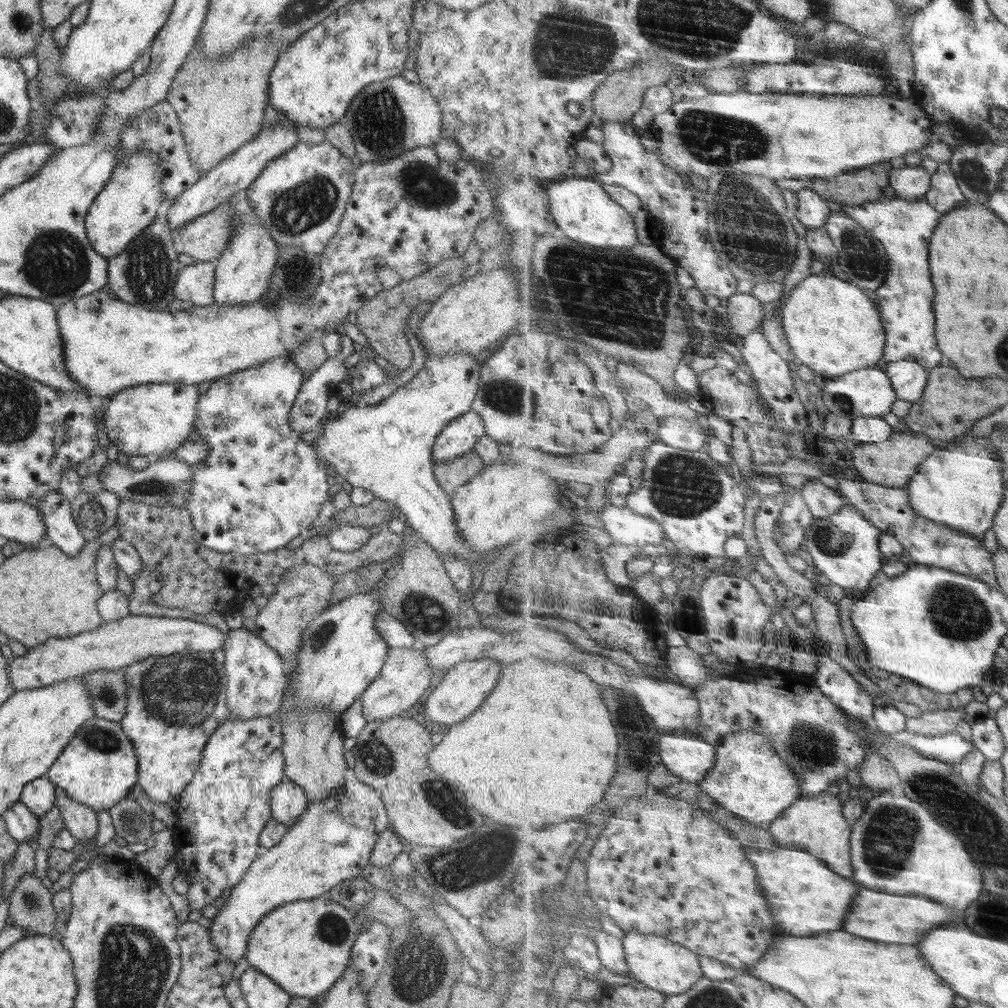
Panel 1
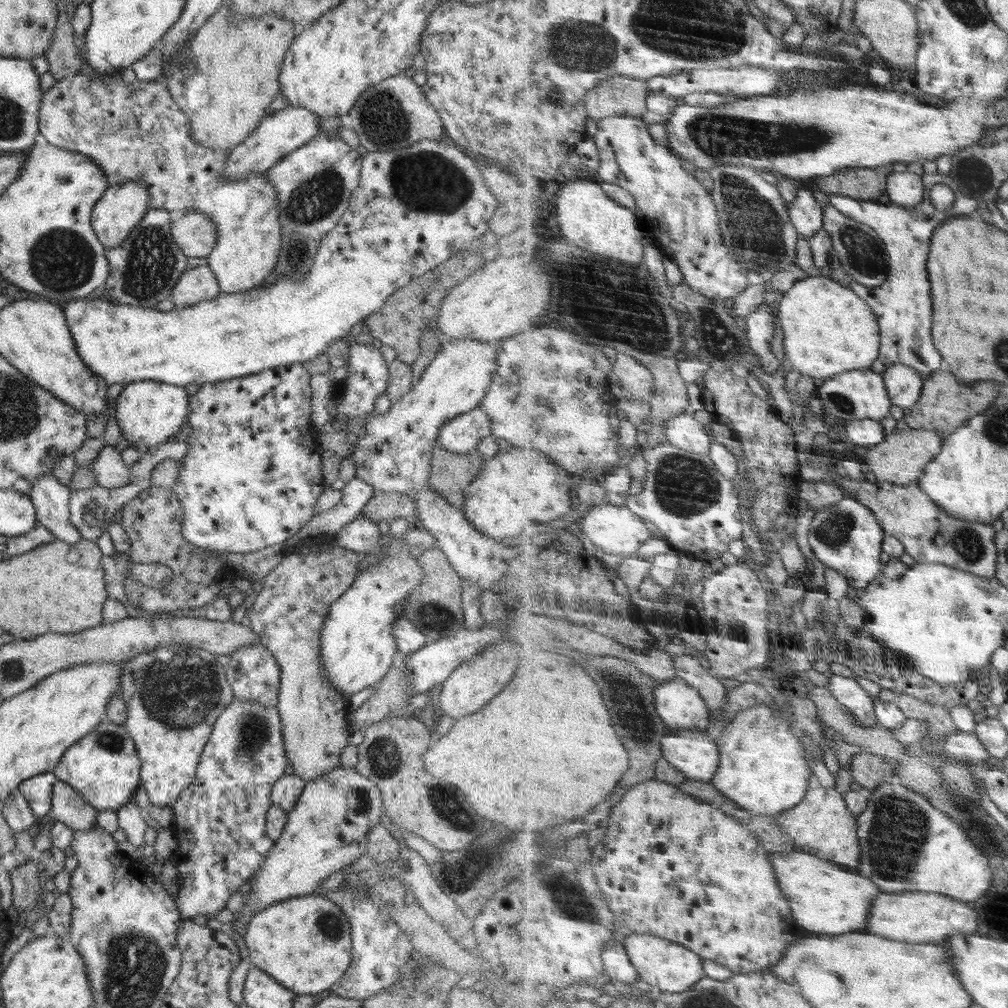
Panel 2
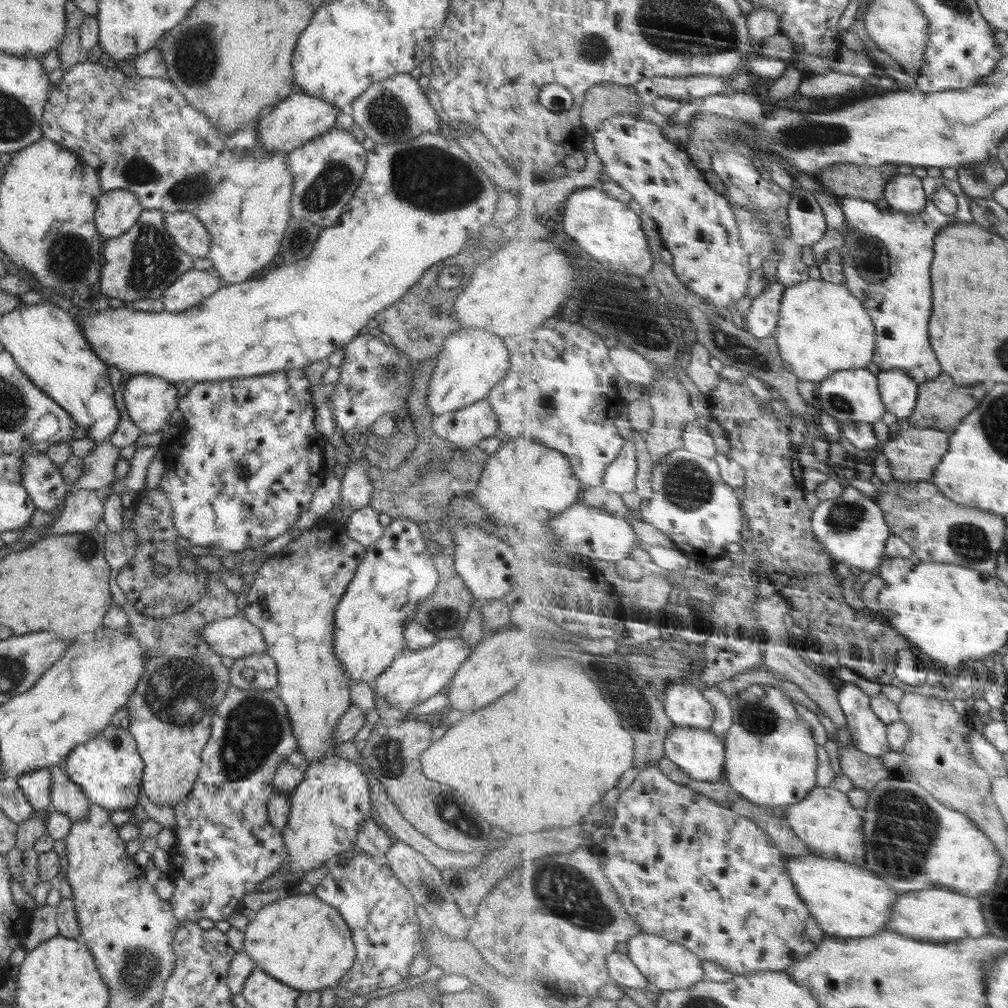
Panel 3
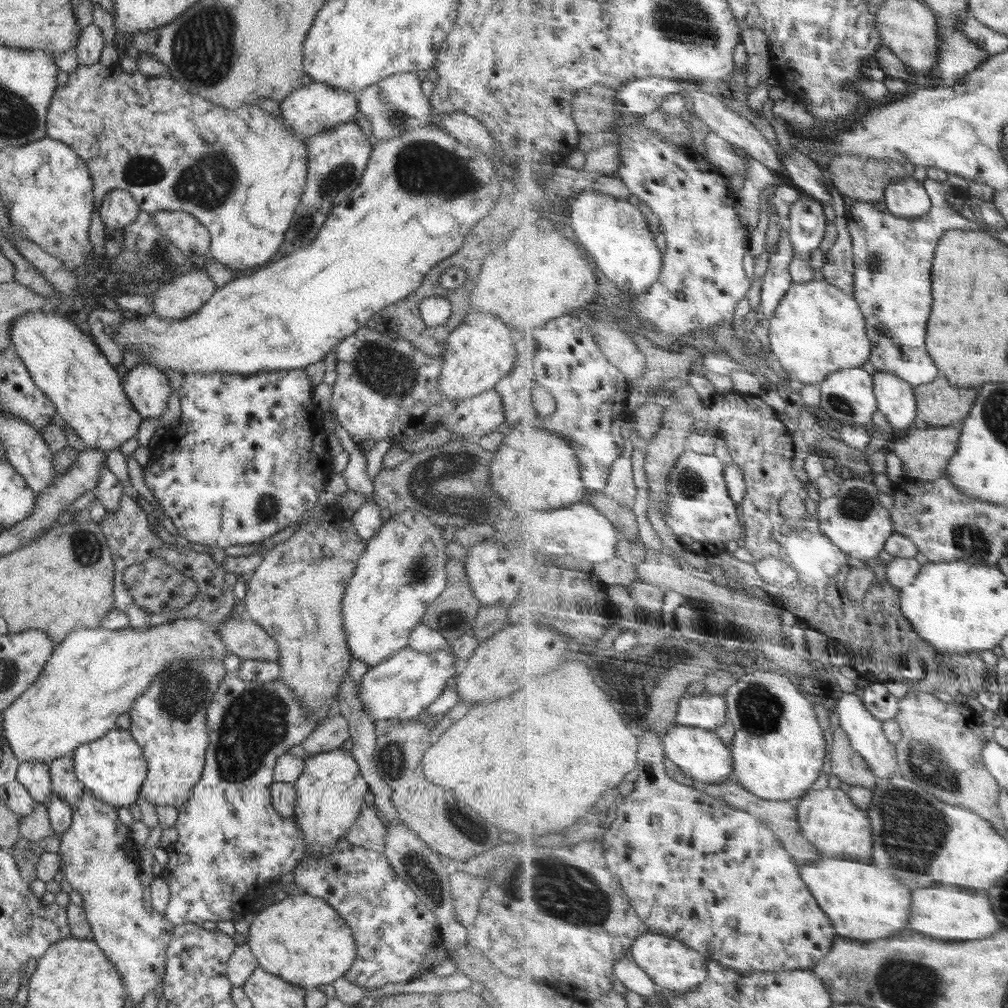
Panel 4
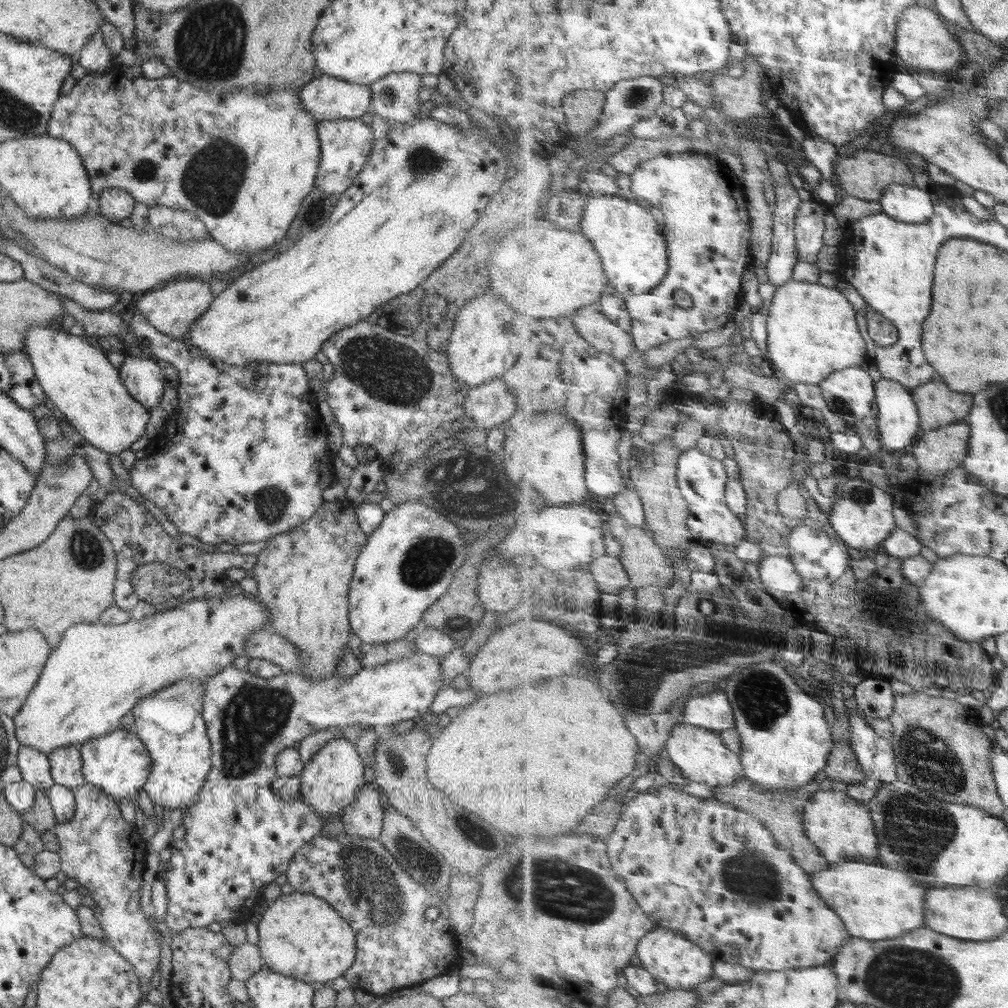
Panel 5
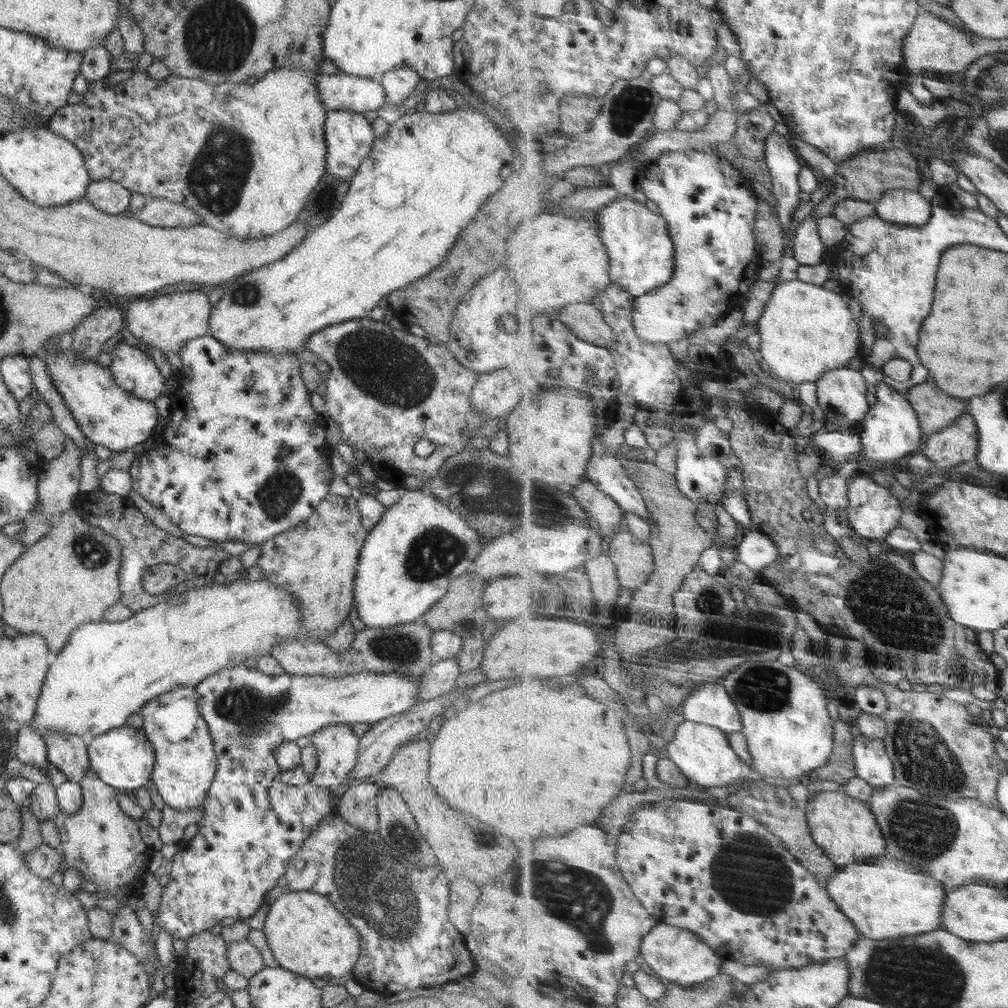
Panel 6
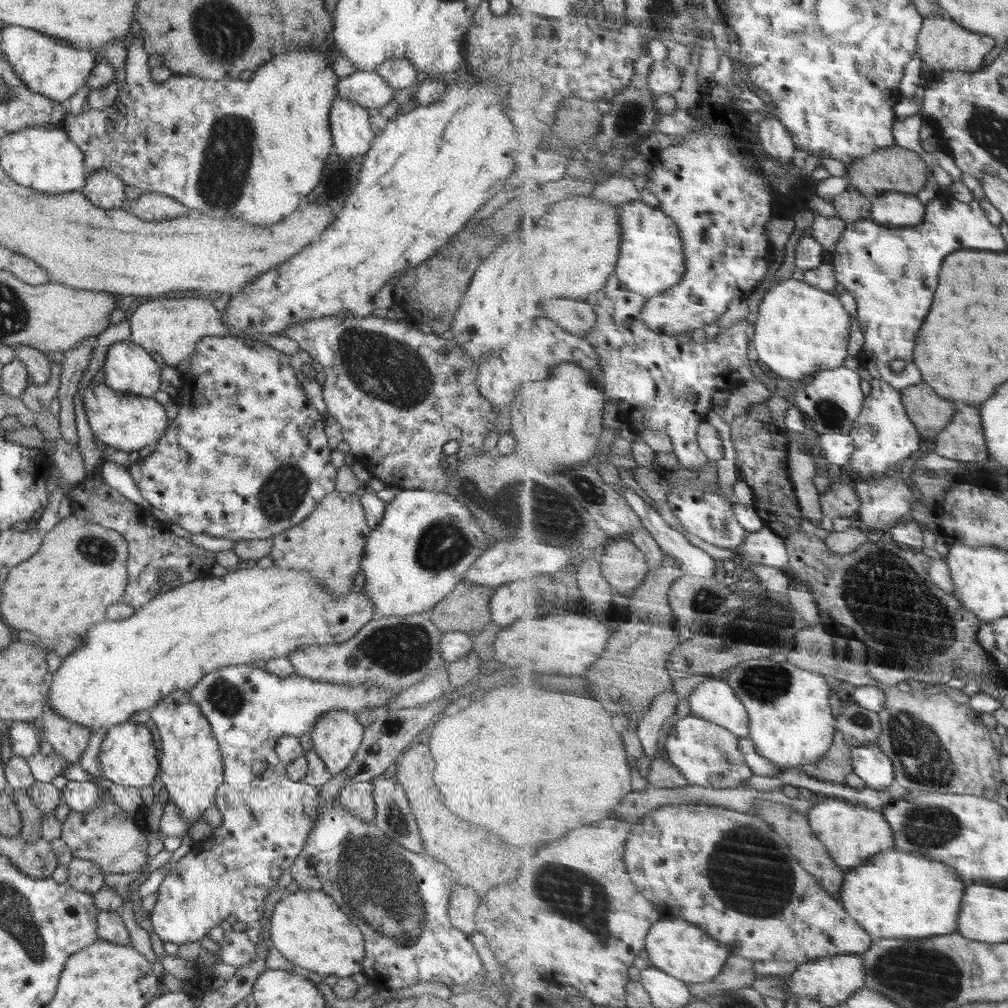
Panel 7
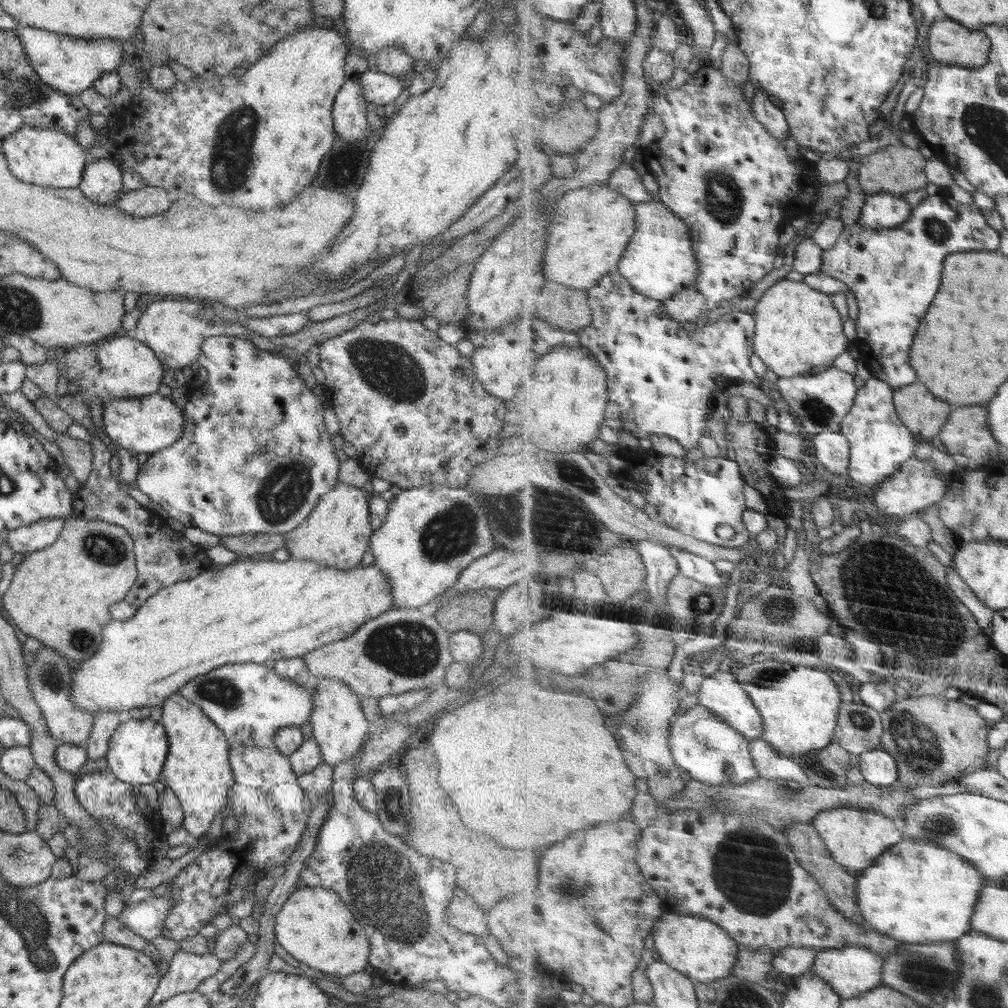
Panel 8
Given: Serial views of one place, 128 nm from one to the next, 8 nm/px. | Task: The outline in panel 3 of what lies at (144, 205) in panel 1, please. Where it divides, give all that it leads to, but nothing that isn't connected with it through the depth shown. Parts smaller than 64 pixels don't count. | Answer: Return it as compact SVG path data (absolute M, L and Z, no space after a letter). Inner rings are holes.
M126 190L104 191L97 199L96 230L108 240L125 234L143 212L136 196Z

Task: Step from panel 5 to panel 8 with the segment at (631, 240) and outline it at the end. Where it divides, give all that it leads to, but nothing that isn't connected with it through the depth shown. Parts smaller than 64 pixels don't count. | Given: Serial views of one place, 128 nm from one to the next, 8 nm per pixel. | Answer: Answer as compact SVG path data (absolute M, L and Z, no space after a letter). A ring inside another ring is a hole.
M661 201L637 204L638 230L619 264L619 271L636 290L658 300L670 300L683 291L693 293L702 274L690 225Z

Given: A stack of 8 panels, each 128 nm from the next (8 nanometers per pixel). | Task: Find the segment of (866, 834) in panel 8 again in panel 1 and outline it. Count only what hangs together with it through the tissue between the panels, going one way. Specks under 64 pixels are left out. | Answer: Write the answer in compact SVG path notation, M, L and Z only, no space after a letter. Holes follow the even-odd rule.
M826 790L818 796L804 797L798 800L798 803L792 804L780 818L773 822L770 831L776 835L779 846L810 851L824 859L840 875L854 878L852 836L855 827L844 815L844 808L840 796L832 795Z

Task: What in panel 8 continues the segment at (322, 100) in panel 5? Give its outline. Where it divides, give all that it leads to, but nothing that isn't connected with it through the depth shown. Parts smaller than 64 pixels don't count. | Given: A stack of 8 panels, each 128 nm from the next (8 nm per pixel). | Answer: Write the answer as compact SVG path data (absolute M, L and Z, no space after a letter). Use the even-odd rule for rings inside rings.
M373 68L360 74L358 81L362 85L366 102L385 106L388 103L400 102L406 95L407 81Z

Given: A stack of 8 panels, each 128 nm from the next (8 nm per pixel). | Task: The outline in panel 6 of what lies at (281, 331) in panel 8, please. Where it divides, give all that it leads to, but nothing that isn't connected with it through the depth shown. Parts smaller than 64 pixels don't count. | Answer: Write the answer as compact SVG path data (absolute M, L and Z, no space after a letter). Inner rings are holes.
M369 316L326 326L312 333L312 335L304 341L304 347L308 348L310 352L314 352L318 360L326 362L328 368L330 368L330 370L324 374L323 388L321 390L321 394L325 400L325 410L327 411L325 419L332 419L340 425L342 441L357 451L362 450L368 459L367 462L372 467L372 470L376 472L378 478L390 482L397 493L405 489L422 490L424 480L430 480L430 478L438 476L446 460L470 450L468 442L470 442L474 436L478 435L478 430L480 430L479 426L485 421L484 413L472 407L472 403L470 403L470 392L472 387L476 384L478 374L464 367L464 365L460 364L460 361L456 361L456 357L454 357L452 351L448 349L446 343L434 344L426 340L426 337L411 334L407 329L398 330L390 327L387 320L376 322L376 320L372 320ZM422 439L430 440L430 442L434 442L435 444L436 450L426 458L419 458L413 450L414 444Z

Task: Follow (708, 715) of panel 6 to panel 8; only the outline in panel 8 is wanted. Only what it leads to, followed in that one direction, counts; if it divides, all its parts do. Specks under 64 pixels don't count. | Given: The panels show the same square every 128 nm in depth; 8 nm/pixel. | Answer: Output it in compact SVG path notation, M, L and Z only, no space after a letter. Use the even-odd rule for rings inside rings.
M716 672L716 674L708 677L701 686L698 699L698 704L712 709L725 721L728 721L731 730L738 731L750 740L764 736L767 728L764 715L760 712L758 705L754 703L751 694L744 689L736 672Z

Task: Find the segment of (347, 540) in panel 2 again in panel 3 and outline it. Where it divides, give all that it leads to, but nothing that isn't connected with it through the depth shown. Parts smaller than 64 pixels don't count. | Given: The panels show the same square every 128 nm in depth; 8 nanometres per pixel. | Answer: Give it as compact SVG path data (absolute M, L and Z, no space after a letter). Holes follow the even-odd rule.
M368 504L346 516L344 525L352 539L364 545L364 548L374 544L382 536L384 528L378 521L379 512Z

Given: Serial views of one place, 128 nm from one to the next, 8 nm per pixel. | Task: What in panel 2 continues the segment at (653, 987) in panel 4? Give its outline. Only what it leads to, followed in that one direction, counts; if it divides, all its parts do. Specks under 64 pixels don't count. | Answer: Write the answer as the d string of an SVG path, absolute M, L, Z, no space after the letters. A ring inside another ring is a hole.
M614 940L606 944L603 951L603 959L607 968L607 974L612 979L624 983L638 982L641 978L640 971L632 962L625 944Z

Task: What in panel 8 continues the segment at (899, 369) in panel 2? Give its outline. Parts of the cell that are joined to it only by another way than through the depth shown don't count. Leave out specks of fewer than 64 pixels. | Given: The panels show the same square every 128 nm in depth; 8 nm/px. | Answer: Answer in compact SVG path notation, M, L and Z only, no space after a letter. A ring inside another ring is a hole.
M872 376L860 389L852 411L844 419L842 433L852 444L850 482L871 489L880 487L888 478L898 474L905 463L916 457L918 440L913 430L900 418L895 400L896 392L891 384Z

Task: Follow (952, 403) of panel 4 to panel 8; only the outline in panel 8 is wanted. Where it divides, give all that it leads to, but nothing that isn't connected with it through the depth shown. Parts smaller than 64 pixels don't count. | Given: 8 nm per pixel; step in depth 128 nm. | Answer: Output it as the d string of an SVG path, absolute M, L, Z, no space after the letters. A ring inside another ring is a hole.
M924 384L900 387L895 400L900 418L913 430L918 443L938 442L954 411L948 402L938 400Z

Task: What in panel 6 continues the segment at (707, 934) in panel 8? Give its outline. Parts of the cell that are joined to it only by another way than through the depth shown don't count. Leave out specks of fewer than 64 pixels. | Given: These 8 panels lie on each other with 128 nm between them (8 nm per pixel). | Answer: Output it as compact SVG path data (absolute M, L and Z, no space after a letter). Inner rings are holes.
M662 922L646 936L641 954L656 974L684 986L706 983L707 980L714 979L722 973L726 962L697 932Z

